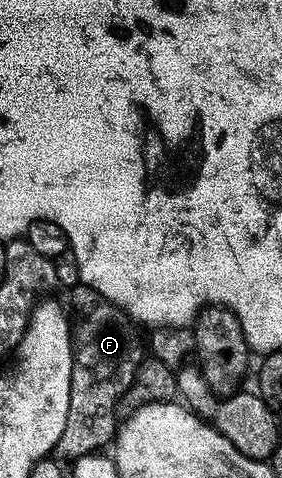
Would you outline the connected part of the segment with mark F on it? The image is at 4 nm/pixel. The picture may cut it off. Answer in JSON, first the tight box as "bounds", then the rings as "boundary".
{"bounds":[54,284,145,462],"boundary":[[[84,284],[70,289],[69,296],[73,358],[69,418],[65,418],[65,430],[61,430],[54,455],[60,461],[74,462],[106,449],[103,447],[114,441],[117,435],[115,407],[120,407],[123,390],[131,385],[135,371],[145,359],[145,348],[139,345],[139,336],[135,333],[137,328],[131,317],[126,316],[113,302]]]}

